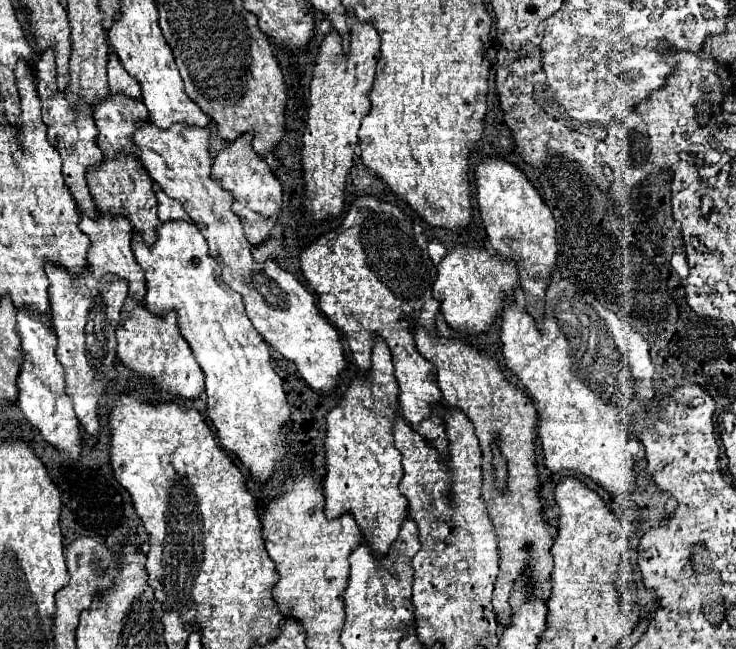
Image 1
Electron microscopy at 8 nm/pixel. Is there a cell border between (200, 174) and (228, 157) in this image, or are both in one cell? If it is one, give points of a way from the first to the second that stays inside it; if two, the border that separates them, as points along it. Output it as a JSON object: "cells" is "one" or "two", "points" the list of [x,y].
{"cells":"two","points":[[213,159],[211,166],[212,175],[221,181],[222,187],[225,190],[232,192],[233,203],[231,208],[240,217],[247,239]]}

